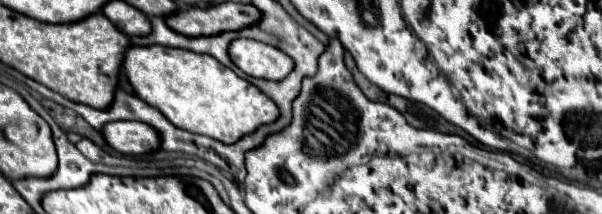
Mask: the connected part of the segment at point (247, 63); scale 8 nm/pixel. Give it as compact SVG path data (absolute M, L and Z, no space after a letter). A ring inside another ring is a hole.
M235 39L229 47L231 61L249 77L281 81L285 79L295 63L281 49L253 41L253 39Z

